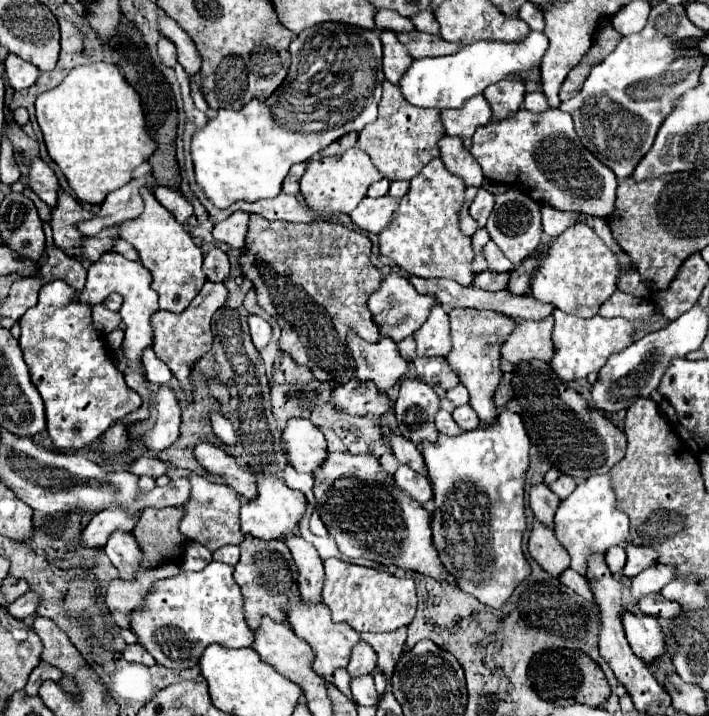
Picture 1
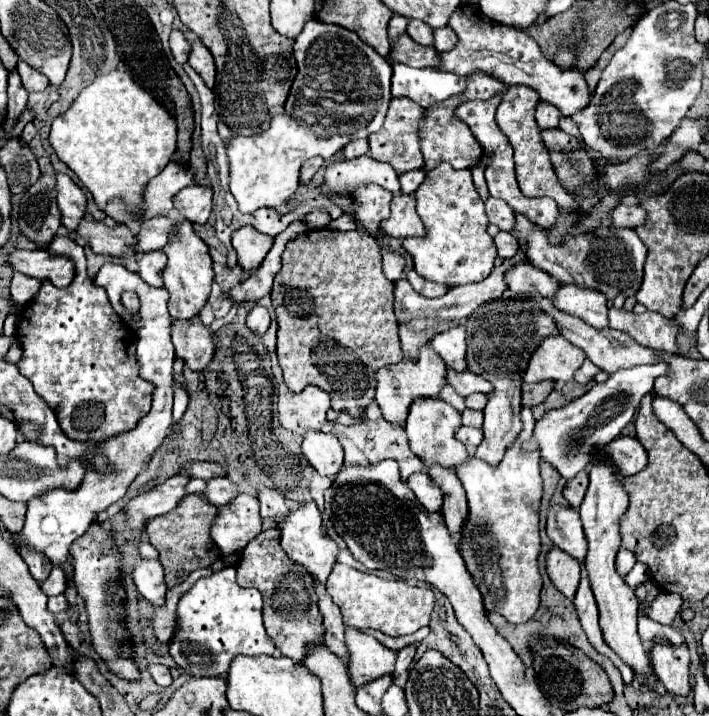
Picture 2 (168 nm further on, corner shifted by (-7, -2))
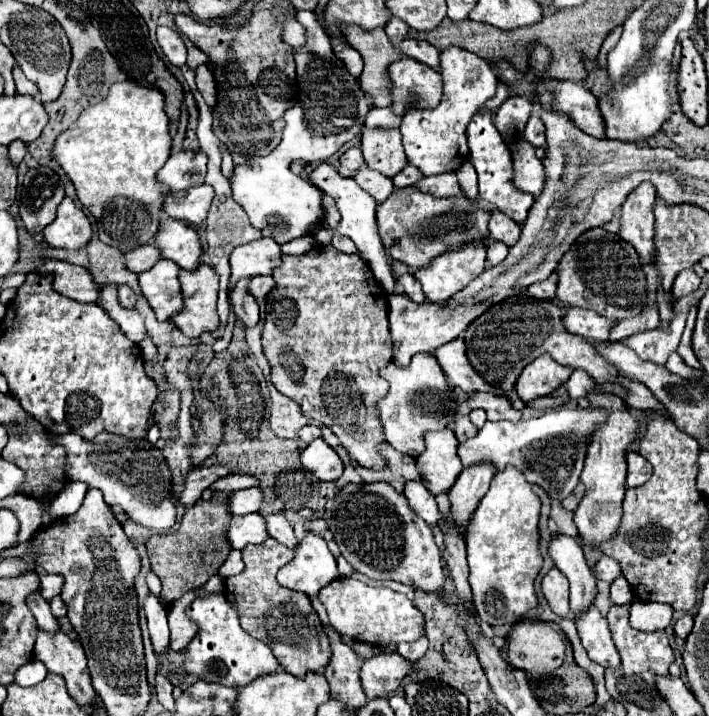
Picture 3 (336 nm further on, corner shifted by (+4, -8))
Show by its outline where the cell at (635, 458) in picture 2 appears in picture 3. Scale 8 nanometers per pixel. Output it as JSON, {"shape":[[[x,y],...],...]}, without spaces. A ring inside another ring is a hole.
{"shape":[[[626,452],[626,462],[628,462],[628,476],[626,476],[626,484],[630,488],[644,484],[650,474],[652,474],[652,466],[646,462],[644,466],[644,458],[638,452]]]}

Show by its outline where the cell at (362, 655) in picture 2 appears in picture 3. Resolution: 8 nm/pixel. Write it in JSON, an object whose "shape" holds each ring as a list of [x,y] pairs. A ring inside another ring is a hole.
{"shape":[[[398,652],[392,654],[376,654],[366,658],[360,668],[362,690],[368,698],[386,696],[394,692],[402,678],[412,672],[412,662],[404,662]]]}

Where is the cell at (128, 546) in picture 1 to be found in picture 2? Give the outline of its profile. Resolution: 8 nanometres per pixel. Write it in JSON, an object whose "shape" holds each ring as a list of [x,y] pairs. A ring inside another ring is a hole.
{"shape":[[[141,558],[139,564],[135,566],[133,580],[137,584],[137,590],[141,596],[151,602],[153,606],[163,606],[165,604],[165,592],[167,584],[163,578],[163,566],[159,560],[145,560]]]}

